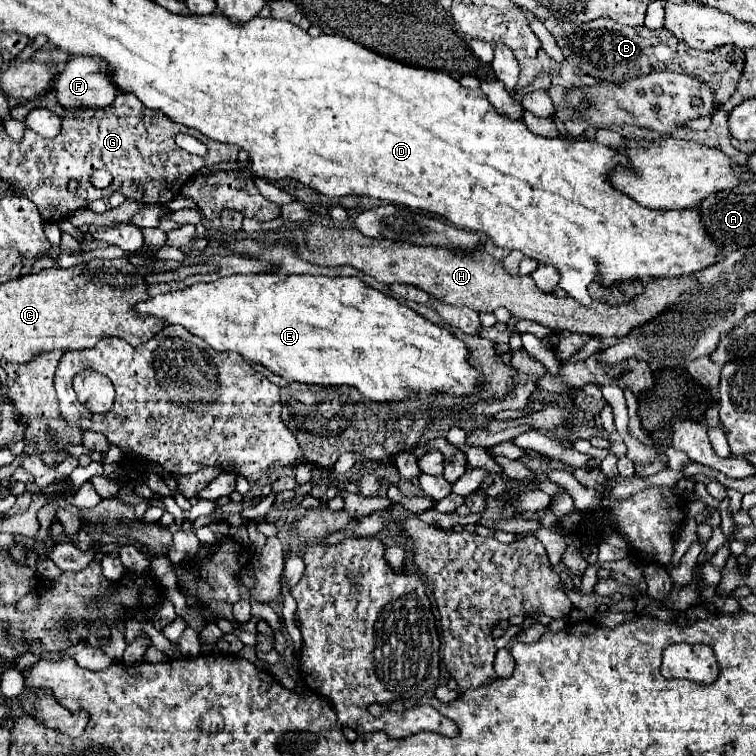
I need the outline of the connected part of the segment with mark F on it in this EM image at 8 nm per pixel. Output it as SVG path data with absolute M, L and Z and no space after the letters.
M70 57L62 71L54 75L50 93L54 93L66 109L96 109L110 105L118 91L106 81L106 73L98 73L98 61L90 61L90 57Z

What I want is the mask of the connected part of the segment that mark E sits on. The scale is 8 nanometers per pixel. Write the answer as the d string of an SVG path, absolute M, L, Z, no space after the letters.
M230 275L214 283L194 283L182 291L156 295L134 305L140 317L156 317L166 325L182 325L204 339L220 353L240 353L286 381L310 385L352 385L366 399L398 401L410 391L444 391L448 395L472 393L482 381L480 373L468 363L466 345L448 329L442 329L394 297L368 287L358 277L324 275Z

